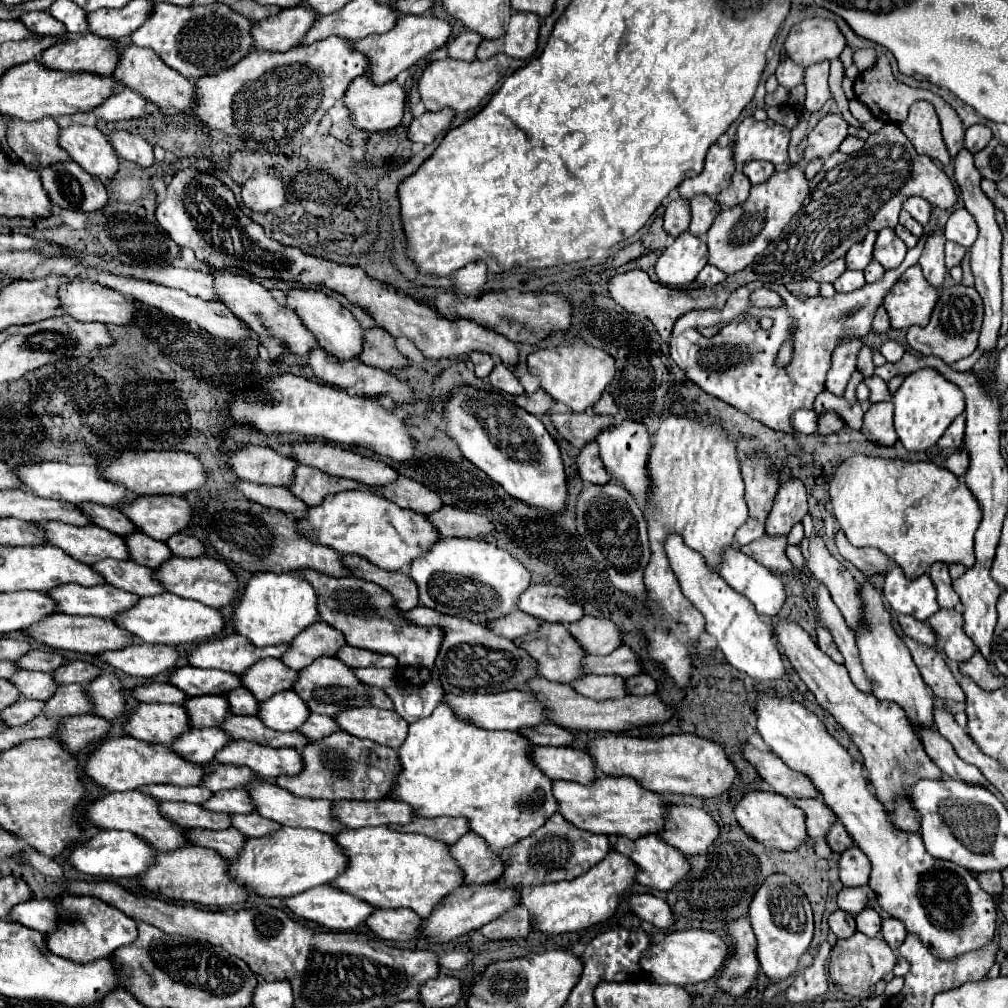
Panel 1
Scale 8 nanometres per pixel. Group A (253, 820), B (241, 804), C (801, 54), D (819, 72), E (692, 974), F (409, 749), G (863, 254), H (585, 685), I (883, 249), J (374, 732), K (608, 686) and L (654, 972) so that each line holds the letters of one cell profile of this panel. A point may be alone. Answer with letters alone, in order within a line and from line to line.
A
B
C
D
E L
F
G
H K
I
J

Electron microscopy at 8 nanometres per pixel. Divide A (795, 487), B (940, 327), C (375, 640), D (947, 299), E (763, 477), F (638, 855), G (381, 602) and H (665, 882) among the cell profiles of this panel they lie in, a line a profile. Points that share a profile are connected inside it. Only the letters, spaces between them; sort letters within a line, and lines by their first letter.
A
B D
C G
E
F H

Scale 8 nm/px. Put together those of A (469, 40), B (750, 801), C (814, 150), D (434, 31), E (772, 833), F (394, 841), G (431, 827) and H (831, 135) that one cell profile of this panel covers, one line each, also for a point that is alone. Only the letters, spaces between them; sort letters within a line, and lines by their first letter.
A
B E
C H
D
F
G

